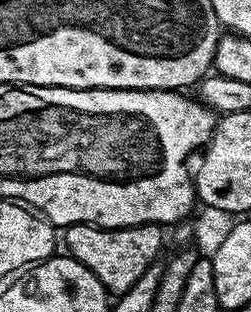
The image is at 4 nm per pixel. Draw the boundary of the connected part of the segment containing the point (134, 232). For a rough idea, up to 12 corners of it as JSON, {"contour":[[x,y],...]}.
{"contour":[[161,225],[63,229],[67,255],[104,291],[130,290],[157,263]]}

